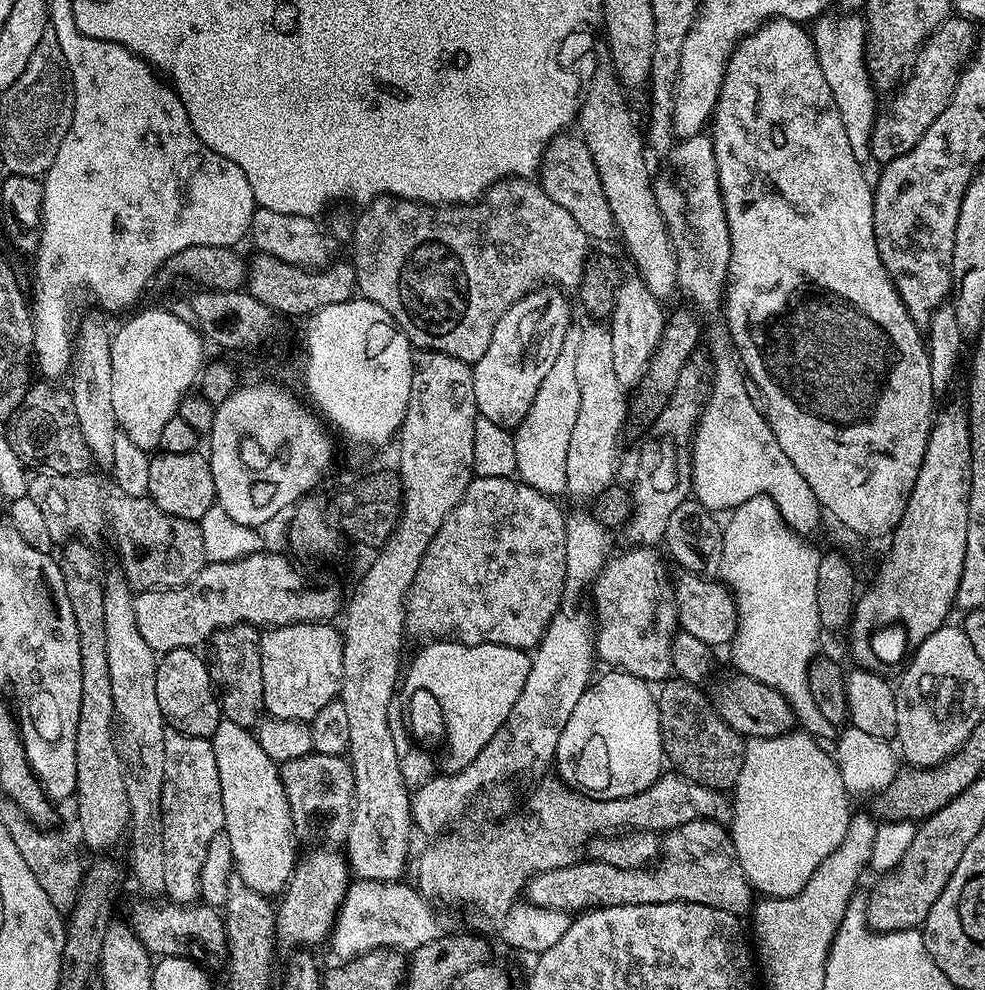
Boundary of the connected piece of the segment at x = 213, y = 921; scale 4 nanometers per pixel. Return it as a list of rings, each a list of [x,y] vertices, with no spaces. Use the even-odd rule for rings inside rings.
[[[144,898],[144,901],[133,910],[132,917],[130,917],[130,923],[136,936],[153,957],[193,956],[200,958],[204,948],[208,952],[220,953],[227,949],[228,934],[224,925],[224,917],[217,909],[203,902],[197,903],[195,906],[171,902],[156,903],[160,902]]]

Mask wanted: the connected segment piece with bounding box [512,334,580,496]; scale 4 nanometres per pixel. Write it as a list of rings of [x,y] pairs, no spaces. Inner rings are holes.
[[[579,335],[564,337],[562,350],[554,358],[554,366],[542,378],[538,394],[534,394],[534,406],[522,418],[512,437],[516,458],[517,477],[544,495],[558,496],[566,490],[566,449],[570,446],[570,434],[574,434],[574,421],[578,418],[578,378],[574,375],[574,358],[578,354]]]

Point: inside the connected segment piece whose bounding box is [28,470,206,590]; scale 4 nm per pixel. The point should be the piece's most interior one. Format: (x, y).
(156, 550)

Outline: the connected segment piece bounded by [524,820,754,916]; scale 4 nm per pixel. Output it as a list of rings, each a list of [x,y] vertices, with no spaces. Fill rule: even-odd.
[[[691,820],[672,829],[663,835],[660,855],[652,867],[627,870],[590,858],[540,872],[527,881],[525,897],[534,905],[569,914],[594,907],[686,901],[745,915],[753,905],[754,890],[737,861],[731,833],[722,827],[719,821]]]

